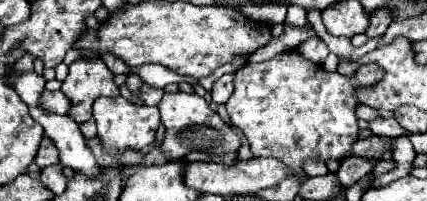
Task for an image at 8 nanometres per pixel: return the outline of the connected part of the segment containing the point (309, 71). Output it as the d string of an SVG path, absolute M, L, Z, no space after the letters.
M297 50L277 54L273 60L261 64L245 64L235 72L235 92L229 98L227 112L235 126L239 126L251 142L255 156L273 156L281 160L289 170L299 172L305 160L343 160L351 154L351 146L357 140L357 100L353 96L355 88L371 86L381 80L383 70L377 64L367 64L357 70L353 78L345 78L337 72L325 72L323 66L317 66L305 60Z

